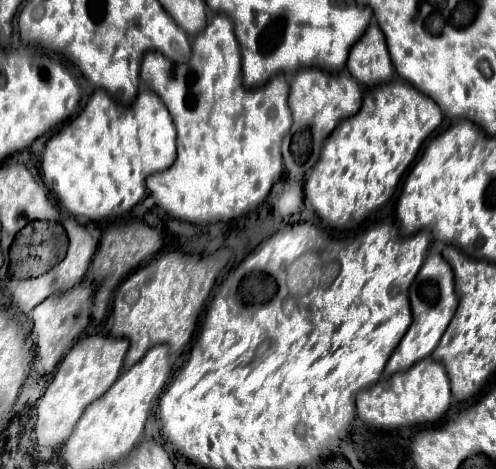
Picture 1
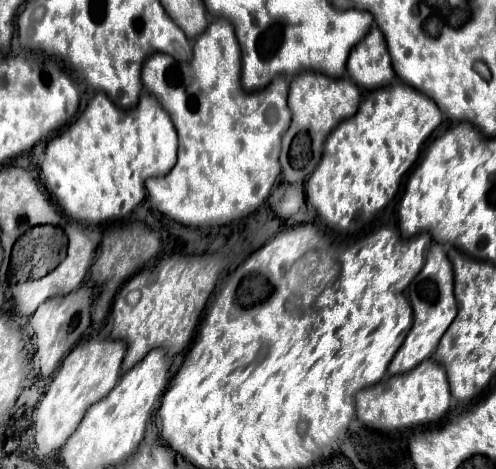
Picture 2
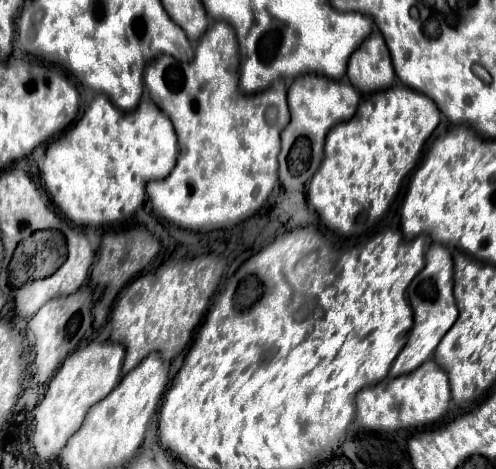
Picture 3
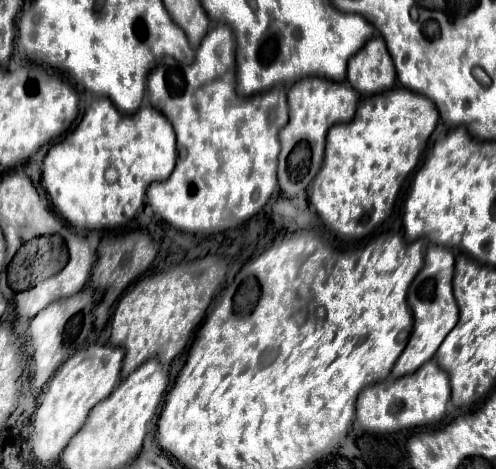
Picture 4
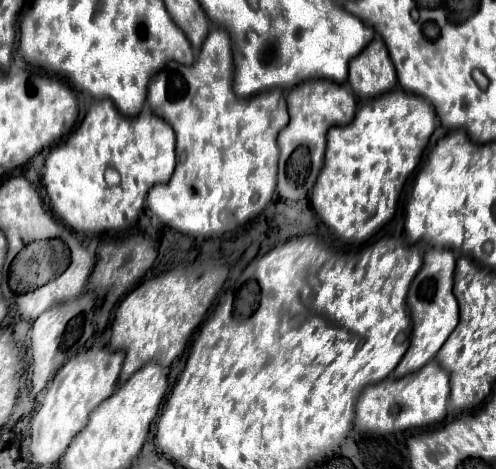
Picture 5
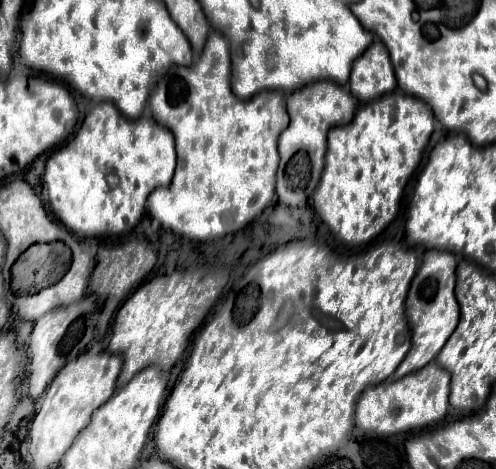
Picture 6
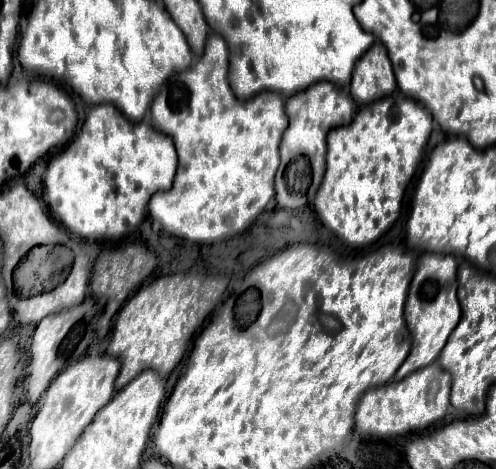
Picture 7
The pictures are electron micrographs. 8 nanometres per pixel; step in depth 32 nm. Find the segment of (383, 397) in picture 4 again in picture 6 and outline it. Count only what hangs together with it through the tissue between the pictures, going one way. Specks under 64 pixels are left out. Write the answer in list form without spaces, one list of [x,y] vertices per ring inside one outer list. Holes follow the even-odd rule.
[[[436,362],[416,370],[402,380],[388,380],[384,384],[366,388],[356,406],[356,428],[364,432],[374,432],[378,436],[392,436],[416,428],[426,428],[440,422],[448,410],[450,396],[450,374],[444,372]]]

